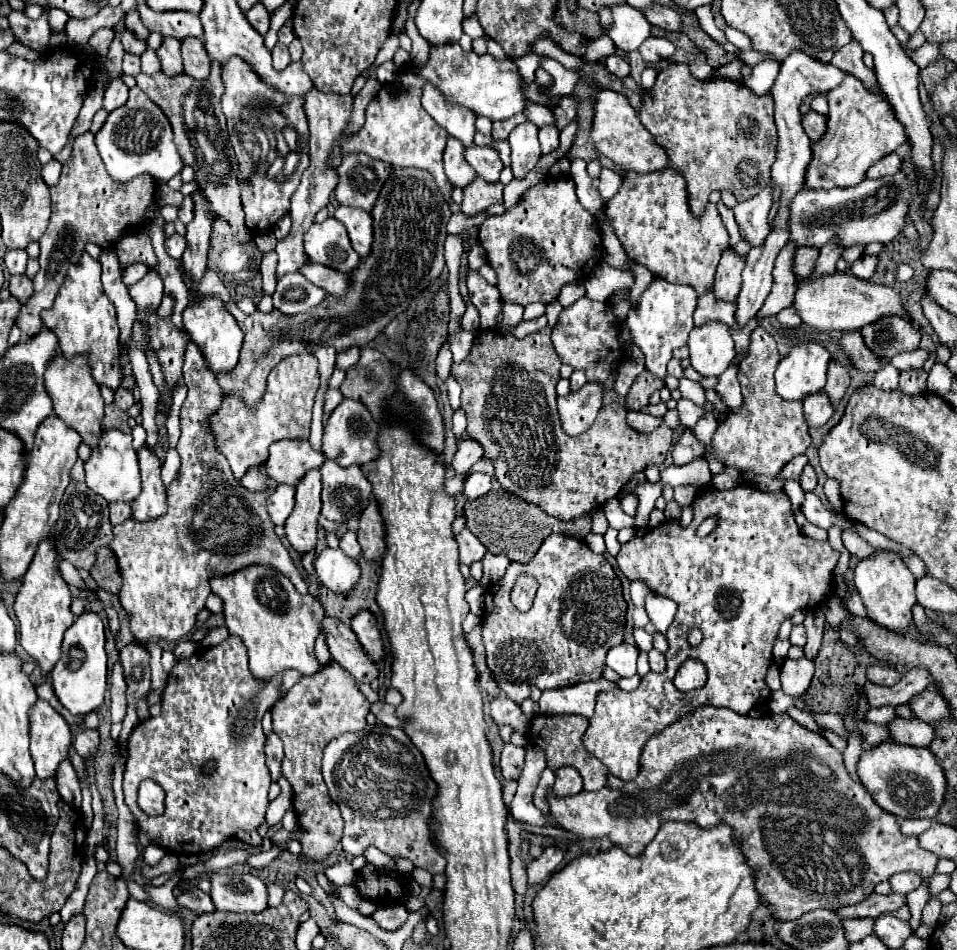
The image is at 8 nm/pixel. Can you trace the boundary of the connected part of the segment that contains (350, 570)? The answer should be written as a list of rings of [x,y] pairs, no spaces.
[[[325,548],[315,558],[315,572],[321,584],[325,584],[335,594],[349,592],[359,582],[361,574],[359,564],[353,558],[345,556],[339,548]]]

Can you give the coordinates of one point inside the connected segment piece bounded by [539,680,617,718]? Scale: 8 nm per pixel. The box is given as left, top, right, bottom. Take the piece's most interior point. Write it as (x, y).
(579, 699)

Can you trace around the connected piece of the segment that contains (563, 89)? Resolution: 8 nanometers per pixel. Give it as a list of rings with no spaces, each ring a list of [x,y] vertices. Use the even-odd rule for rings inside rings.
[[[543,56],[541,68],[553,76],[553,88],[547,92],[551,96],[569,96],[573,92],[575,84],[579,82],[579,74],[575,70],[567,70],[563,64],[559,64],[553,58]]]

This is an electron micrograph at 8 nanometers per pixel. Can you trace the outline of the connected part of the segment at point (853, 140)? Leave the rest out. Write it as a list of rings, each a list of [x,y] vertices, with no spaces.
[[[845,74],[839,88],[827,94],[829,114],[825,138],[811,144],[813,158],[805,172],[807,188],[851,188],[865,180],[867,168],[883,156],[897,150],[907,142],[903,126],[895,120],[893,110],[883,94],[869,94],[861,80]]]

